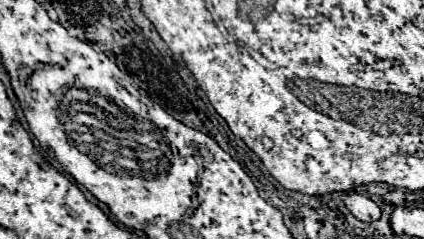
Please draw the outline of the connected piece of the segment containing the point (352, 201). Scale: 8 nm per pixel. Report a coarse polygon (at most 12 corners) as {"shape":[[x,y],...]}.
{"shape":[[348,193],[344,205],[360,221],[378,221],[368,195]]}

